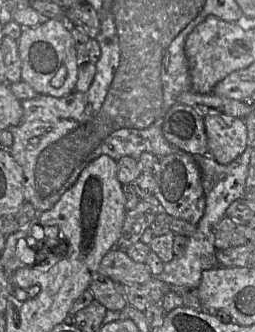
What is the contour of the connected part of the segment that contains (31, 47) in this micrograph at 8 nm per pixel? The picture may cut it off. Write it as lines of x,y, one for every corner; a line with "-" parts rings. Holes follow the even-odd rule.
49,19
35,28
22,28
18,39
22,81
28,83
39,95
64,97
72,94
75,91
80,65
69,27
60,20
-
61,67
66,68
65,81
61,87
54,88
50,82

